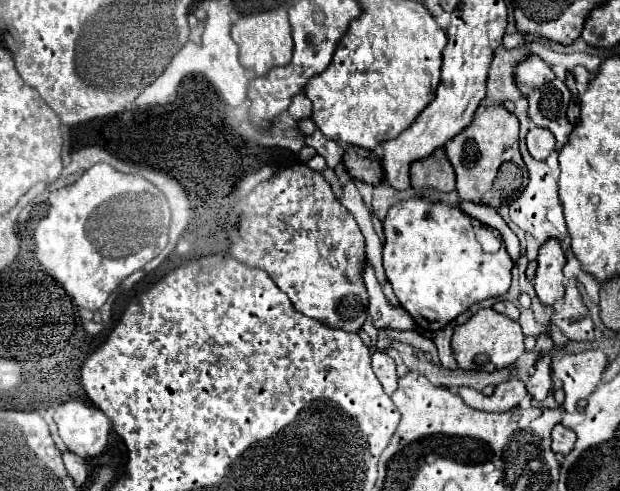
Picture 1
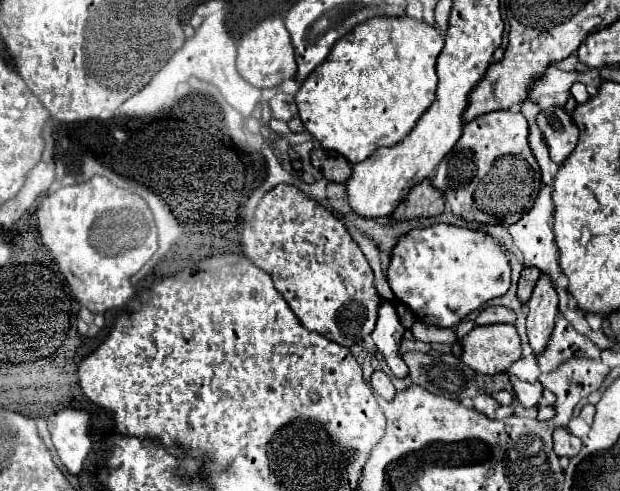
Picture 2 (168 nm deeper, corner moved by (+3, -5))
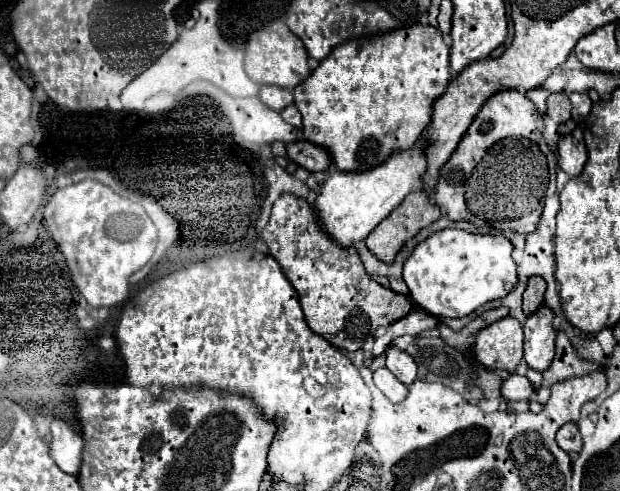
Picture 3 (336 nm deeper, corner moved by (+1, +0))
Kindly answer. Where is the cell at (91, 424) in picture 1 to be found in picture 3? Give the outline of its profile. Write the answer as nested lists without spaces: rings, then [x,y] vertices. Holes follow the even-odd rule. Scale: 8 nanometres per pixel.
[[[56,419],[52,421],[50,433],[52,433],[50,457],[68,475],[78,475],[78,469],[82,463],[82,447],[84,447],[80,431],[76,431],[66,421]]]

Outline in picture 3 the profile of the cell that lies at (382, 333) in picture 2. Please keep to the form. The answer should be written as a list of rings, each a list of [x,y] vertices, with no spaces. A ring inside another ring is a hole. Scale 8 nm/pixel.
[[[388,347],[386,349],[386,367],[404,383],[404,385],[412,385],[414,379],[416,379],[416,365],[414,365],[414,359],[404,353],[404,351],[398,351],[394,347]]]

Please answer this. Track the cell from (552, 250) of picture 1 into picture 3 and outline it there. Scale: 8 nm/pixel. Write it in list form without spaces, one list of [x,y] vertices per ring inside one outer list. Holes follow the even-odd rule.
[[[540,307],[524,325],[524,361],[534,371],[546,371],[554,359],[554,331],[550,309]]]

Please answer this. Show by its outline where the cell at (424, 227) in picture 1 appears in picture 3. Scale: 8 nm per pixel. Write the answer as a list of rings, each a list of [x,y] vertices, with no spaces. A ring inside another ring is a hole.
[[[442,229],[424,239],[404,263],[404,281],[412,297],[432,315],[466,317],[488,301],[506,297],[518,283],[512,243],[504,235],[472,235]]]

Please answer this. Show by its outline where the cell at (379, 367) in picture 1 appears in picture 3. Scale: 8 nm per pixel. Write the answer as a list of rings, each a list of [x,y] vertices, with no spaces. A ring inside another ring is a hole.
[[[386,367],[374,371],[374,385],[392,401],[392,403],[400,403],[408,397],[408,387],[404,383],[400,383]]]

